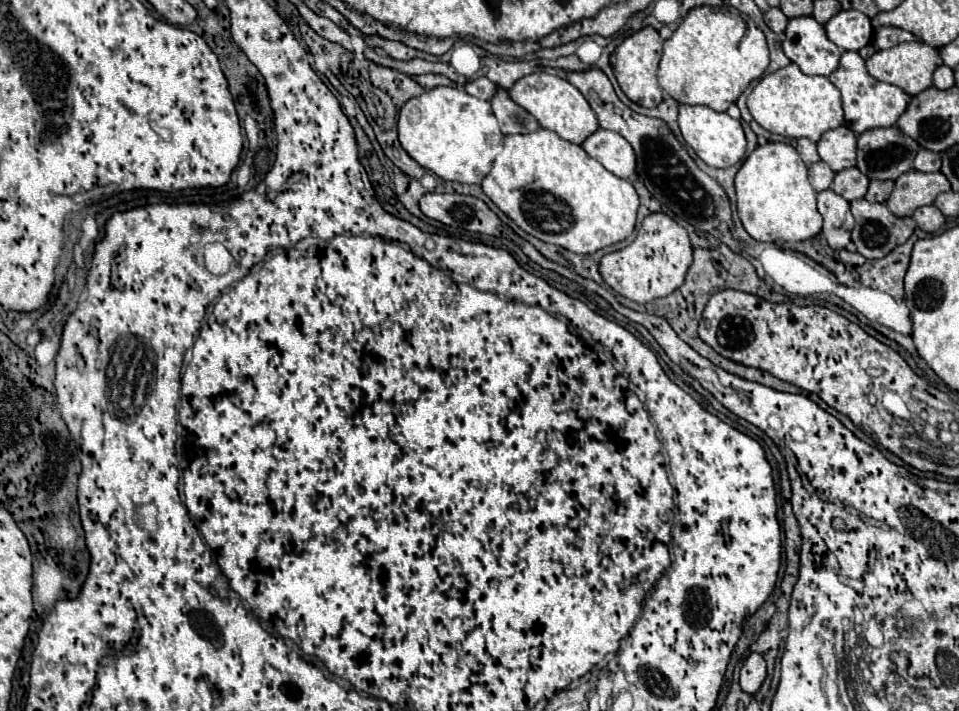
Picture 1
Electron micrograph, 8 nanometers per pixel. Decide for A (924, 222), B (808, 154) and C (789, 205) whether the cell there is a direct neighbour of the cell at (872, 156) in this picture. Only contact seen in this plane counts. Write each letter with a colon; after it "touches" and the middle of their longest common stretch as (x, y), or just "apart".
A: apart
B: apart
C: apart

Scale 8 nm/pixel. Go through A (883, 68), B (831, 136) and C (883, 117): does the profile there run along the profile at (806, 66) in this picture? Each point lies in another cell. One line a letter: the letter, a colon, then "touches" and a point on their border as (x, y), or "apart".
A: apart
B: apart
C: touches (838, 63)

